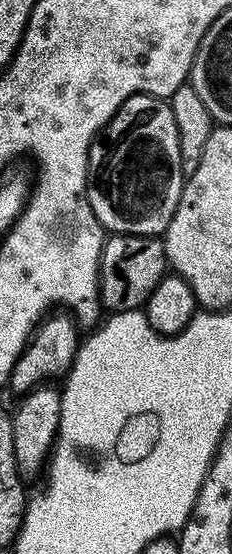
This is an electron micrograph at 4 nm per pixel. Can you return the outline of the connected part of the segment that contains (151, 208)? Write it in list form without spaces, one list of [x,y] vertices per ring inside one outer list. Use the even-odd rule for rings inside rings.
[[[133,95],[124,105],[117,110],[113,120],[105,126],[105,130],[100,132],[99,138],[89,148],[89,180],[85,186],[85,196],[89,198],[91,209],[95,217],[101,222],[102,228],[106,232],[118,235],[147,235],[160,236],[169,228],[171,217],[181,200],[181,189],[183,186],[183,176],[181,174],[181,158],[179,157],[179,133],[175,129],[175,113],[171,113],[168,102],[164,98],[155,95]]]

